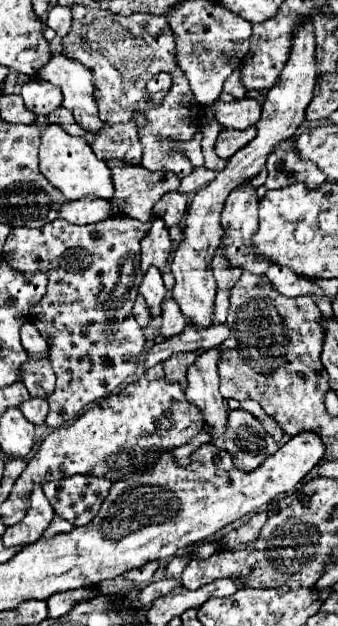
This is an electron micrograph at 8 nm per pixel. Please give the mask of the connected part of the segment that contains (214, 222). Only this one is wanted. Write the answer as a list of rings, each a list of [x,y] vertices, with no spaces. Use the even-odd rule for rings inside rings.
[[[306,19],[306,23],[302,23],[302,27],[298,27],[298,31],[294,35],[290,59],[282,71],[280,83],[266,93],[266,101],[262,103],[262,117],[256,123],[258,135],[246,147],[242,147],[242,151],[234,153],[228,161],[228,167],[222,173],[218,173],[214,181],[210,181],[206,187],[202,187],[198,193],[195,193],[194,199],[190,203],[190,211],[186,215],[186,227],[184,227],[184,241],[178,245],[178,249],[174,253],[174,261],[170,265],[170,271],[176,277],[172,297],[180,305],[180,311],[188,319],[186,321],[188,325],[196,325],[202,329],[202,327],[210,327],[214,323],[216,279],[212,275],[210,261],[212,261],[216,249],[220,247],[220,239],[222,239],[222,231],[224,231],[224,227],[220,225],[220,213],[226,205],[228,195],[234,189],[238,189],[240,185],[252,181],[264,169],[264,163],[266,163],[266,157],[270,155],[270,151],[278,143],[294,137],[296,129],[304,121],[304,111],[314,97],[314,85],[316,85],[314,49],[316,49],[314,25],[310,19]]]

